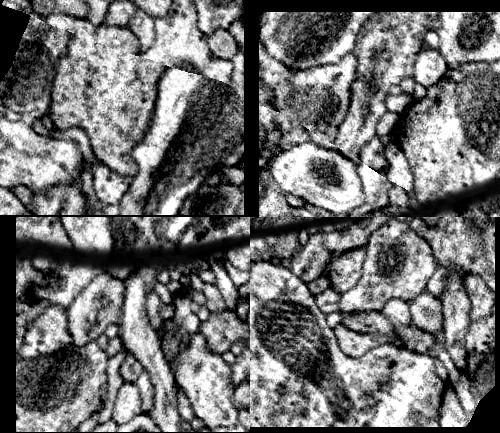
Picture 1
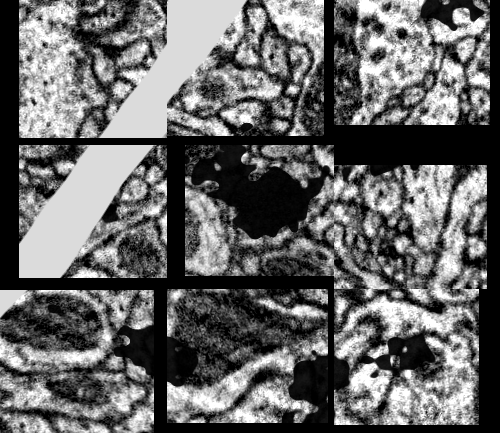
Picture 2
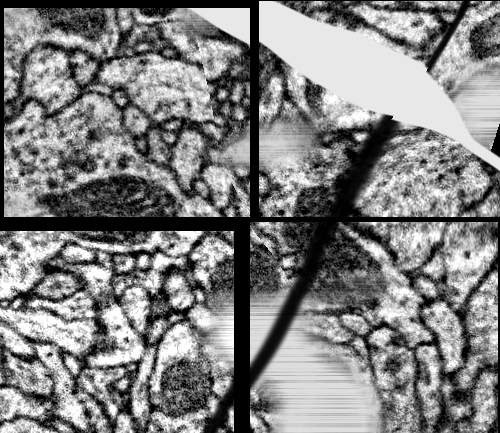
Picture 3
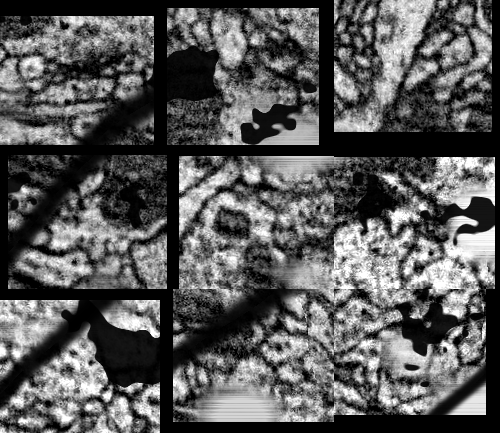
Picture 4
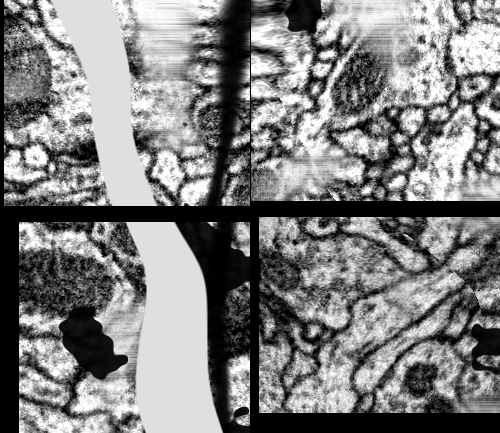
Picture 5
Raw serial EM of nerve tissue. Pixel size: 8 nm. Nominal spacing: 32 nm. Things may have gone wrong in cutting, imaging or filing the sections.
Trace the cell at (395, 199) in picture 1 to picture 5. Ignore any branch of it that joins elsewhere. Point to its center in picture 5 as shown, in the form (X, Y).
(196, 151)

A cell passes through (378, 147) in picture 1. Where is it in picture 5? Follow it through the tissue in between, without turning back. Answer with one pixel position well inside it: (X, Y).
(167, 170)

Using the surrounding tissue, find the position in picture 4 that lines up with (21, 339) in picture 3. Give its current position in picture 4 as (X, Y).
(433, 296)

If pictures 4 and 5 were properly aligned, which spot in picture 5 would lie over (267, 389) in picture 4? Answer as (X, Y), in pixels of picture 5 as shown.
(289, 242)

